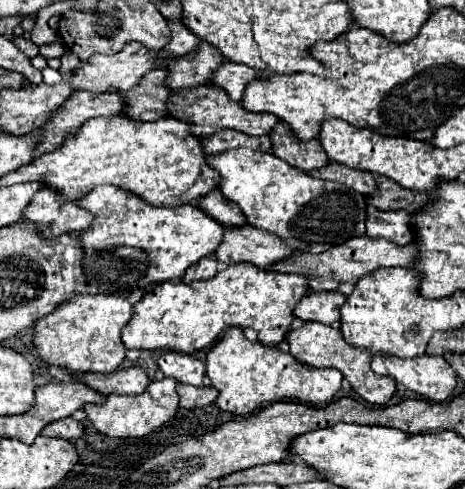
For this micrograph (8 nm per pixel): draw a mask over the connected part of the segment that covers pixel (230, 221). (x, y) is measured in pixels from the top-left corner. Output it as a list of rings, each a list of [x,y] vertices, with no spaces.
[[[218,189],[208,193],[202,201],[200,201],[200,207],[214,219],[218,219],[222,225],[226,227],[244,227],[248,225],[246,223],[246,217],[238,211],[238,205],[236,203],[230,203],[230,199],[226,199]]]

